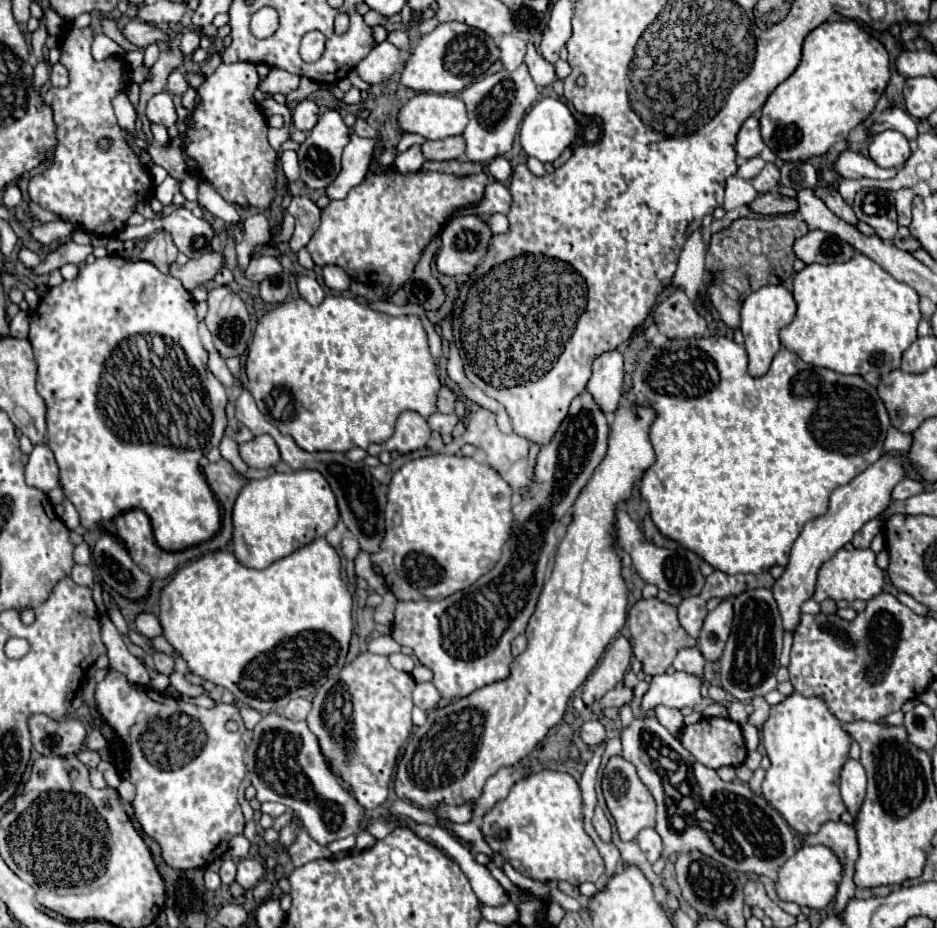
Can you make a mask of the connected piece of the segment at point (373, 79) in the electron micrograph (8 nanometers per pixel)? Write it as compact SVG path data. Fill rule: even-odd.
M381 42L357 64L355 70L367 84L379 84L389 78L401 64L401 52L391 42Z

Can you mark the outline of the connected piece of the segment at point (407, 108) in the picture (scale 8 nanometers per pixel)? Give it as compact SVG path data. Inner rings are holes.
M423 92L397 112L397 126L403 134L419 134L427 140L459 136L467 126L465 104L457 96Z

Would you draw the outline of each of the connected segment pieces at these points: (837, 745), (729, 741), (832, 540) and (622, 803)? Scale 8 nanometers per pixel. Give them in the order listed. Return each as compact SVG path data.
M791 692L783 702L771 706L769 718L761 728L761 740L771 760L771 766L763 780L763 796L773 808L783 814L789 826L799 834L809 834L817 832L819 826L827 820L839 820L839 816L845 812L843 800L839 796L841 768L849 760L853 738L843 728L843 722L827 708L827 702L821 696L803 696L801 692Z
M703 718L693 726L685 726L679 740L687 746L689 752L697 752L697 760L707 764L709 768L719 766L737 766L745 760L745 744L741 736L741 728L727 718Z
M881 456L875 464L871 464L867 470L863 470L859 476L855 476L847 486L837 488L831 494L829 508L823 516L807 522L795 540L791 548L789 564L783 572L783 576L775 582L773 594L779 604L783 626L785 630L795 630L795 624L799 622L799 606L813 596L815 582L817 582L817 570L825 560L829 560L839 548L843 548L847 542L851 542L853 534L871 518L885 512L885 508L891 502L891 488L905 478L905 470L895 456Z
M619 756L611 758L605 766L605 774L601 782L603 796L611 816L615 818L615 826L619 832L619 838L623 842L635 840L639 830L655 826L655 800L639 780L635 766Z

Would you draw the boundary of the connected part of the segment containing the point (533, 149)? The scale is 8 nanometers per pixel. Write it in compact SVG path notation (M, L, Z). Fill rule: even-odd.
M541 98L531 106L527 116L523 118L519 136L527 156L535 156L541 162L553 162L561 156L567 146L575 142L595 142L599 138L599 124L595 120L581 122L559 98Z

